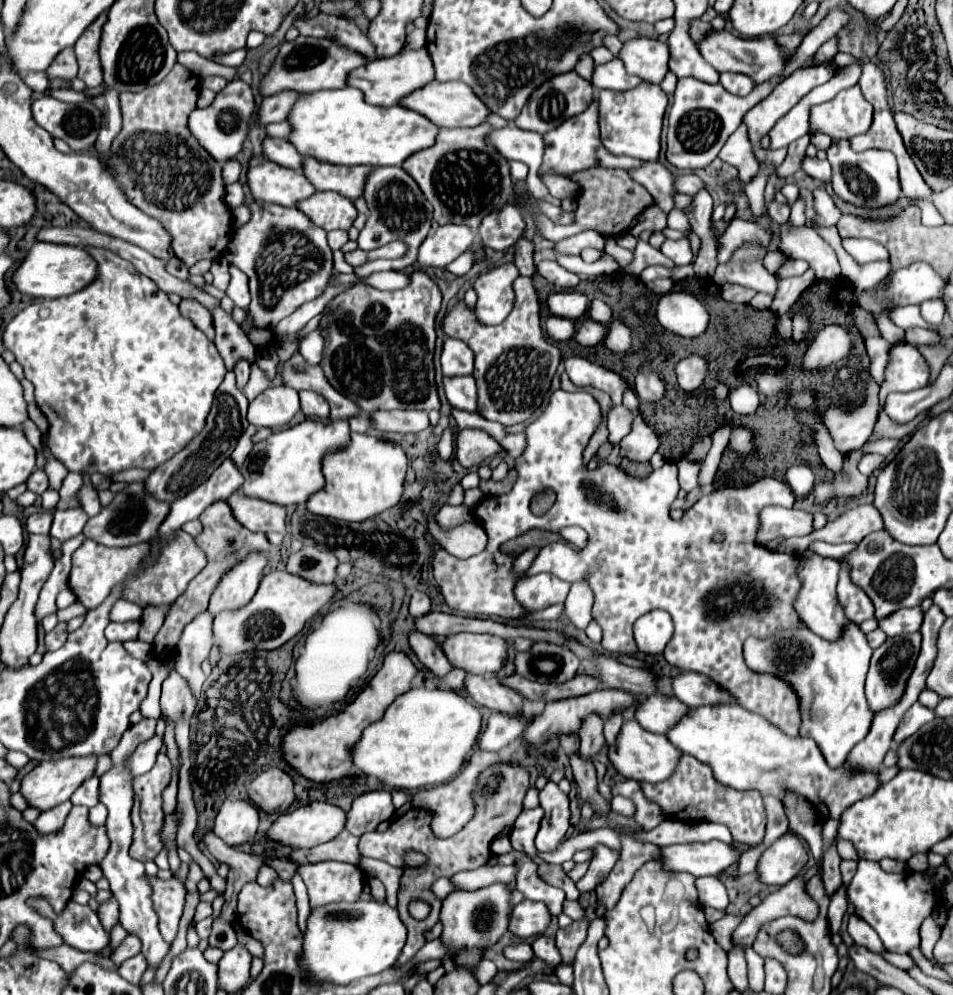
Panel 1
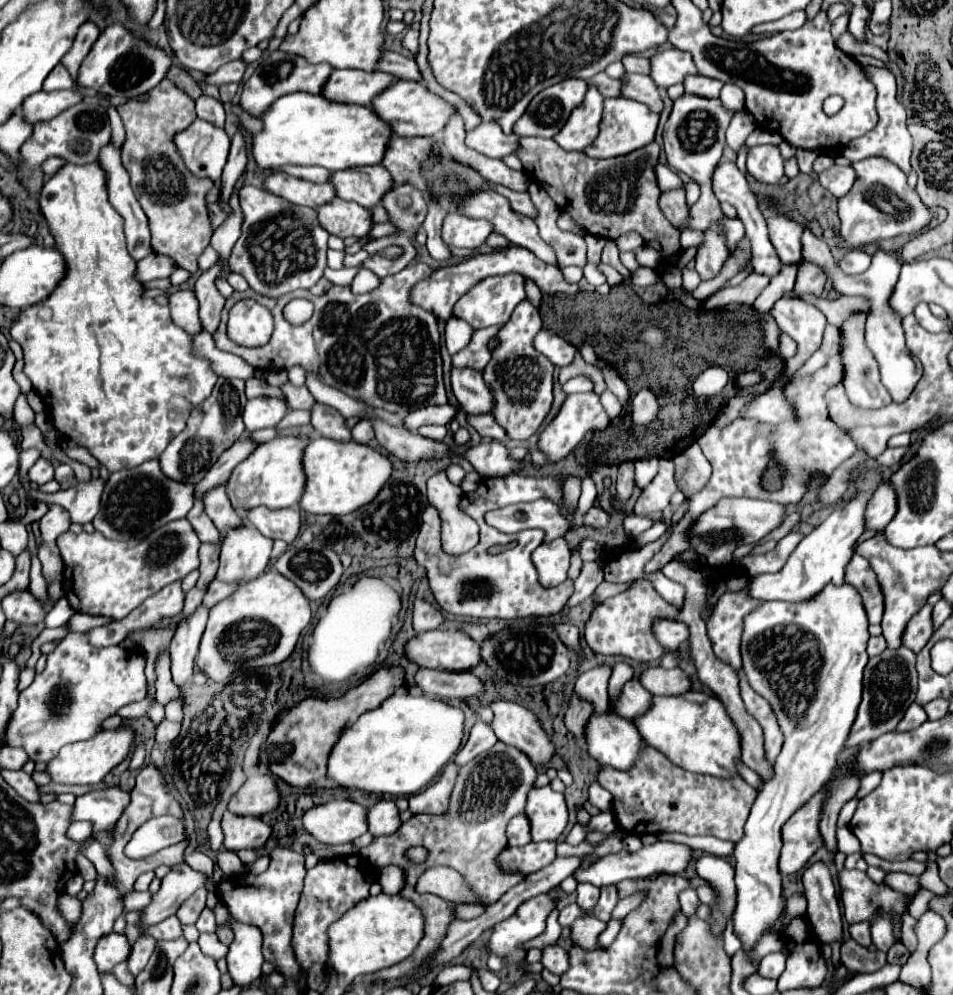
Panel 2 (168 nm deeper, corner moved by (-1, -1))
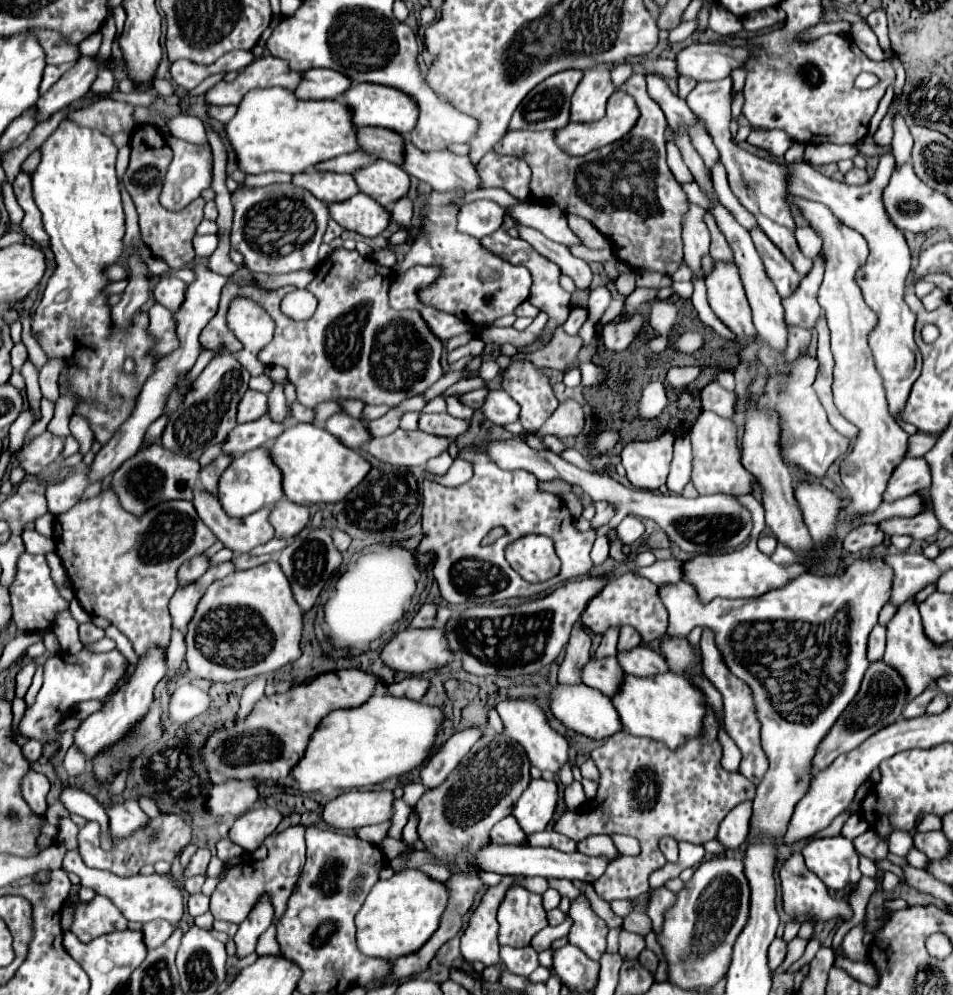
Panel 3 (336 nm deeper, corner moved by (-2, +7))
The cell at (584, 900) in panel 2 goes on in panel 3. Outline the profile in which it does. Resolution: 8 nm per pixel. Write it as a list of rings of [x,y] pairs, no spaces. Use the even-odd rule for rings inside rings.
[[[581,895],[577,901],[571,903],[569,915],[573,917],[573,927],[569,931],[569,943],[579,947],[589,959],[599,961],[605,953],[605,939],[607,939],[607,925],[599,919],[587,897]]]

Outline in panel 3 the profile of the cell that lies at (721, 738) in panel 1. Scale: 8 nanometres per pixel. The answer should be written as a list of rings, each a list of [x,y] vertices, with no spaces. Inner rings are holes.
[[[671,671],[663,675],[653,675],[653,677],[637,677],[637,675],[625,673],[611,701],[619,713],[621,725],[631,735],[663,741],[671,749],[699,735],[703,727],[703,715],[705,715],[703,693],[695,685],[691,685],[685,677],[675,675]]]

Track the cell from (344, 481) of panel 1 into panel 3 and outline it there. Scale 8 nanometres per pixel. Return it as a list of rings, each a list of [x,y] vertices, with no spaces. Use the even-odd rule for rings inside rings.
[[[293,423],[285,427],[285,431],[269,445],[269,455],[281,471],[285,497],[299,505],[335,503],[369,473],[369,463],[355,449],[345,447],[335,435],[313,423]]]

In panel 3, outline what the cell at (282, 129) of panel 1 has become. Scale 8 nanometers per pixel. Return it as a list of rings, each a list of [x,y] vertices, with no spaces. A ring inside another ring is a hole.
[[[207,107],[207,117],[221,121],[221,123],[227,123],[233,119],[235,111],[237,111],[237,107]]]

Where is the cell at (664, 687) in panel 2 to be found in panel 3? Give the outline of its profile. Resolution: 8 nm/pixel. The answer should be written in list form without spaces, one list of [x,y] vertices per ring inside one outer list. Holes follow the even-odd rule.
[[[639,645],[629,651],[617,651],[617,661],[623,671],[633,675],[659,675],[669,671],[667,661],[647,645]]]

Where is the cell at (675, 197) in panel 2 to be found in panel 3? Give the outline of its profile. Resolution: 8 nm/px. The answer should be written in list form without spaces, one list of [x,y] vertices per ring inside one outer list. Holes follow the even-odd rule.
[[[691,205],[687,219],[683,219],[683,243],[685,243],[685,263],[691,269],[693,277],[701,269],[701,259],[709,253],[709,235],[703,227],[705,211]]]

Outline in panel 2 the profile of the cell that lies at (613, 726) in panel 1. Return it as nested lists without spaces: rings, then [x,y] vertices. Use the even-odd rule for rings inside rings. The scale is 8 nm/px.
[[[616,663],[612,667],[612,677],[610,677],[610,685],[608,685],[608,697],[612,697],[614,701],[618,699],[622,687],[626,681],[630,681],[634,677],[634,671],[628,663]]]

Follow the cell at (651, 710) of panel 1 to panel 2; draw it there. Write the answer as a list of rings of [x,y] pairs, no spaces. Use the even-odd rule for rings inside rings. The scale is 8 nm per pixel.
[[[632,679],[624,685],[624,691],[618,697],[614,711],[616,711],[616,715],[622,715],[624,719],[636,721],[650,707],[652,707],[650,691],[646,691],[638,679]]]

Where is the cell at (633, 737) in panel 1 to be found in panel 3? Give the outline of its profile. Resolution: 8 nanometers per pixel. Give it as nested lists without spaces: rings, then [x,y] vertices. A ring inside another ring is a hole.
[[[553,685],[549,693],[549,709],[567,729],[591,739],[607,739],[621,729],[619,715],[615,707],[611,707],[611,699],[587,685]]]

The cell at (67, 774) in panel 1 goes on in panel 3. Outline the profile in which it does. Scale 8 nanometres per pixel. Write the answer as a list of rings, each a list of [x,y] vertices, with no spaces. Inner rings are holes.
[[[151,647],[147,651],[147,655],[139,657],[139,663],[135,665],[135,669],[131,673],[127,673],[125,683],[119,685],[109,699],[103,701],[101,711],[89,715],[79,729],[75,731],[75,743],[83,749],[85,757],[91,759],[97,751],[101,751],[107,743],[115,743],[121,739],[121,735],[127,735],[127,731],[131,731],[131,727],[135,727],[135,723],[139,723],[139,717],[143,717],[147,713],[147,707],[151,705],[153,693],[157,683],[165,677],[167,673],[167,665],[165,665],[165,649],[161,647]]]

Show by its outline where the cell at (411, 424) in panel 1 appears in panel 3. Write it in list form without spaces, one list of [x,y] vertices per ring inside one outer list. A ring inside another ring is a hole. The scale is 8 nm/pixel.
[[[479,389],[479,391],[471,391],[471,393],[465,393],[463,397],[461,397],[461,401],[465,403],[465,405],[469,405],[469,407],[473,407],[473,409],[481,409],[483,407],[483,403],[485,403],[485,397],[487,397],[487,389]]]

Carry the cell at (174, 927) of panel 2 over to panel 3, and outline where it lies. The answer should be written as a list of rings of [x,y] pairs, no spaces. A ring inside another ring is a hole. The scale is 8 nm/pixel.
[[[67,851],[65,859],[63,859],[63,867],[67,871],[73,871],[81,879],[81,887],[89,887],[97,895],[109,897],[129,921],[147,923],[153,919],[167,919],[171,923],[179,923],[179,919],[183,915],[183,889],[181,889],[181,883],[175,879],[173,873],[119,877],[119,875],[113,875],[107,871],[87,867],[79,859],[77,851]]]

